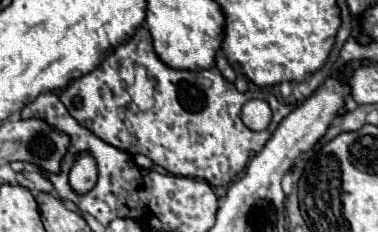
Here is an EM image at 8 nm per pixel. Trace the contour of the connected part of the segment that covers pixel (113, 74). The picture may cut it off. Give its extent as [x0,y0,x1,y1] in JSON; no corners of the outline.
[60,26,296,186]

